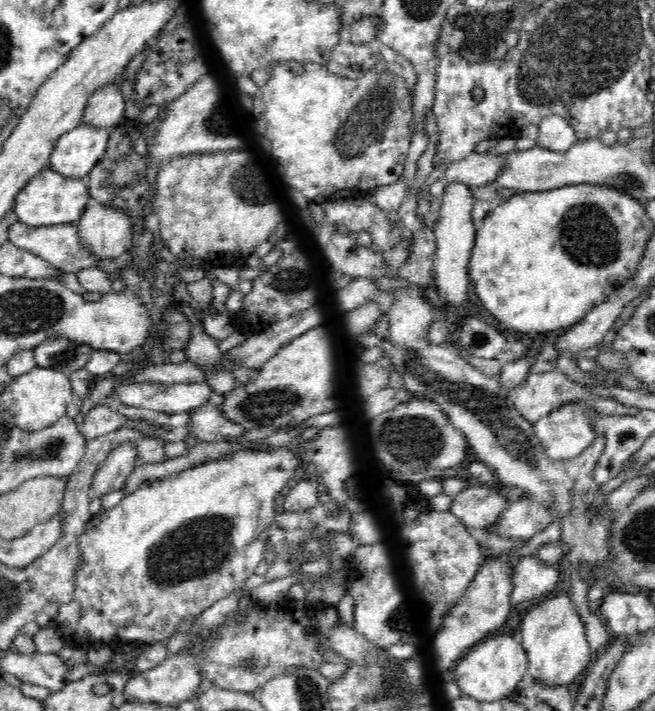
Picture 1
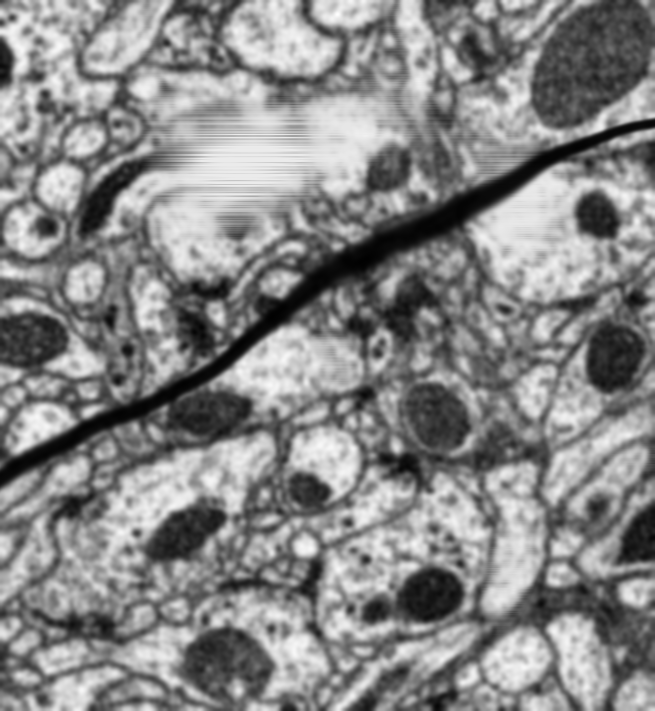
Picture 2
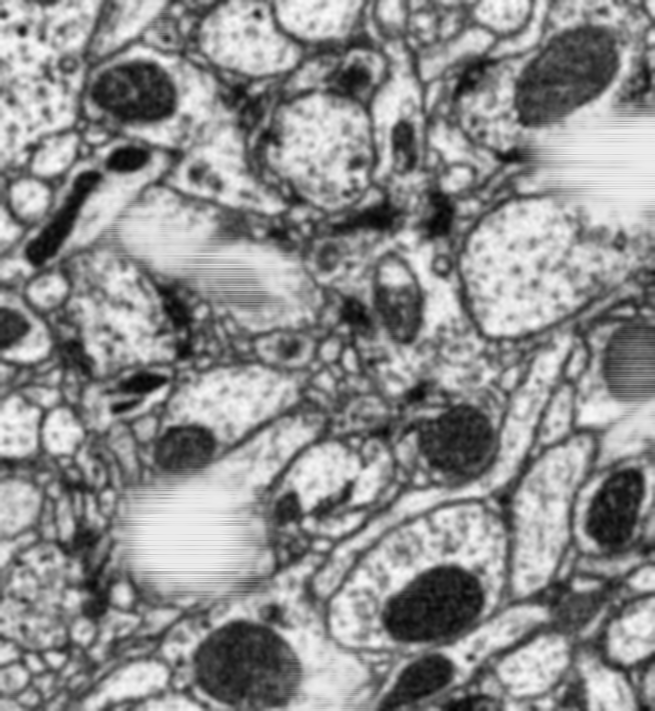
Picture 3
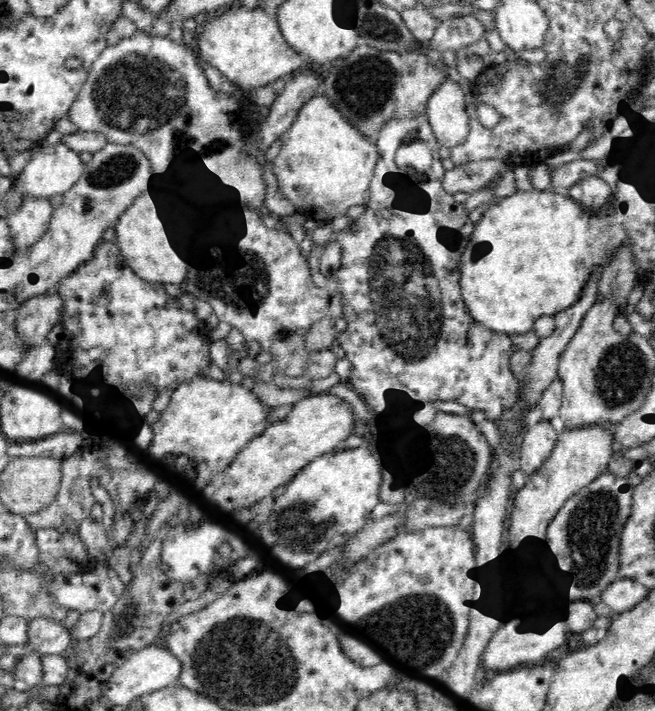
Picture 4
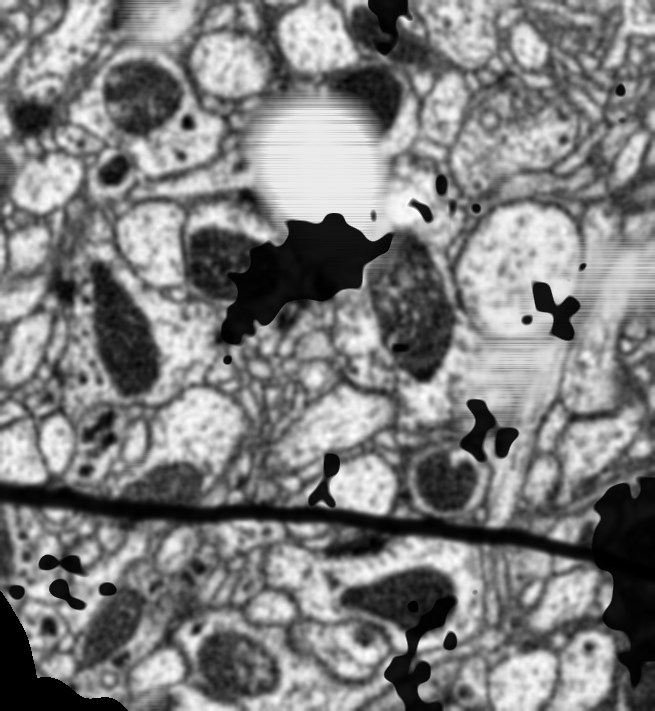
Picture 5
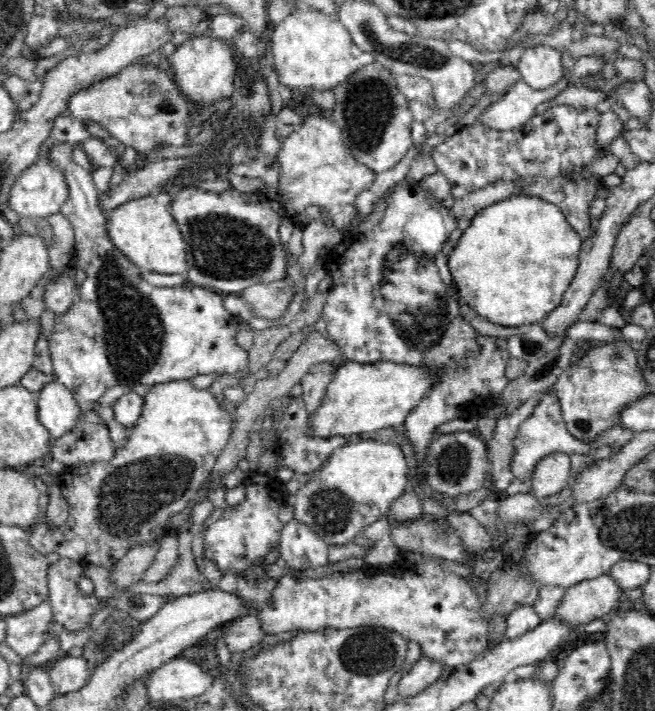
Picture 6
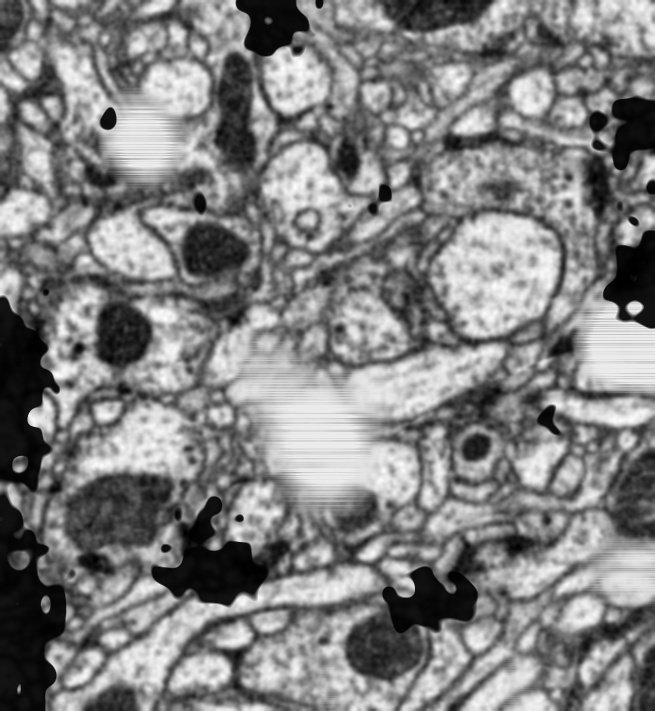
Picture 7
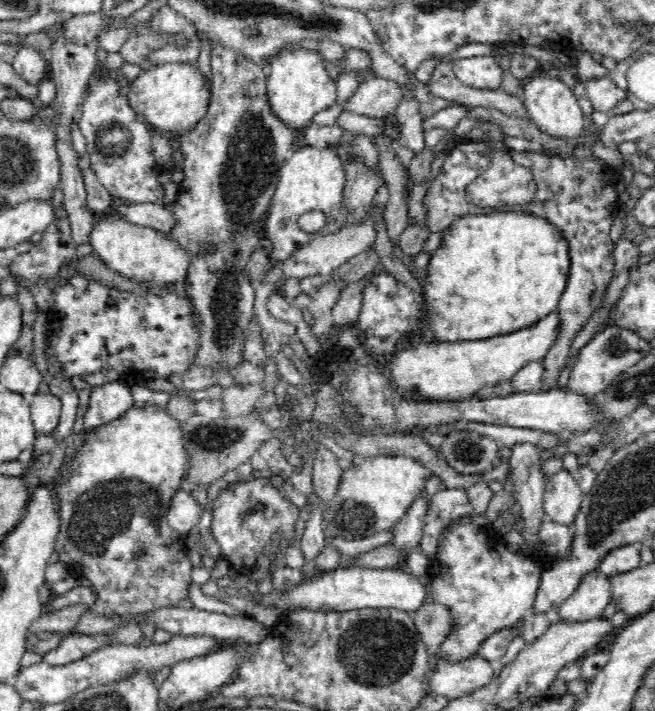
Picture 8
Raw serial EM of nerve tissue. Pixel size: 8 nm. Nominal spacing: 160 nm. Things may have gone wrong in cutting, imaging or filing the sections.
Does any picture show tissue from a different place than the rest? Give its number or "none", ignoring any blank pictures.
none

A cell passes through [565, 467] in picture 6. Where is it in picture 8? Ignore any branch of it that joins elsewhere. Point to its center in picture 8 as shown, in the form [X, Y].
[563, 497]

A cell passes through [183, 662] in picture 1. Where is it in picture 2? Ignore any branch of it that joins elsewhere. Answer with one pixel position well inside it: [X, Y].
[140, 688]

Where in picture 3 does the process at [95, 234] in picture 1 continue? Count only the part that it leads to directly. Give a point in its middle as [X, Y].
[47, 293]

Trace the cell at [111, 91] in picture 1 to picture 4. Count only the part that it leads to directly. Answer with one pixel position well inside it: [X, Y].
[52, 171]

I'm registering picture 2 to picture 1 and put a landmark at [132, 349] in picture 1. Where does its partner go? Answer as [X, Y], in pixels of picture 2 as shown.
[129, 377]

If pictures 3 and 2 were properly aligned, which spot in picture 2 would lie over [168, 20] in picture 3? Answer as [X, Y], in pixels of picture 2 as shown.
[186, 20]

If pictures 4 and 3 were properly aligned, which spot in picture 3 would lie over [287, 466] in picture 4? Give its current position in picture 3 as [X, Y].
[285, 458]

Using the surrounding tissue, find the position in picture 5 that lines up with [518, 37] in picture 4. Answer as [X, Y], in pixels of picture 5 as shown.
[519, 38]

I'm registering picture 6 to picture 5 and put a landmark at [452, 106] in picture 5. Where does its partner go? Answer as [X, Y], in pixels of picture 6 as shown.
[453, 99]

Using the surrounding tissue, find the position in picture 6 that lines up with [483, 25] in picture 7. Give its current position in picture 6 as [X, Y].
[495, 19]

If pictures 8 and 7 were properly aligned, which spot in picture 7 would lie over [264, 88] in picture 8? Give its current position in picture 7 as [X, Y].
[252, 94]

